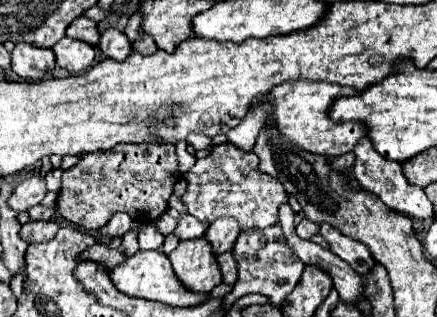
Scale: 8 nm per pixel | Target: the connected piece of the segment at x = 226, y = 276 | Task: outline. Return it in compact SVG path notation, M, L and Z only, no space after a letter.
M231 252L219 254L219 256L217 256L217 264L219 264L221 276L223 276L223 284L233 286L233 284L237 282L237 264L235 264L235 260L233 260L233 254L231 254Z

